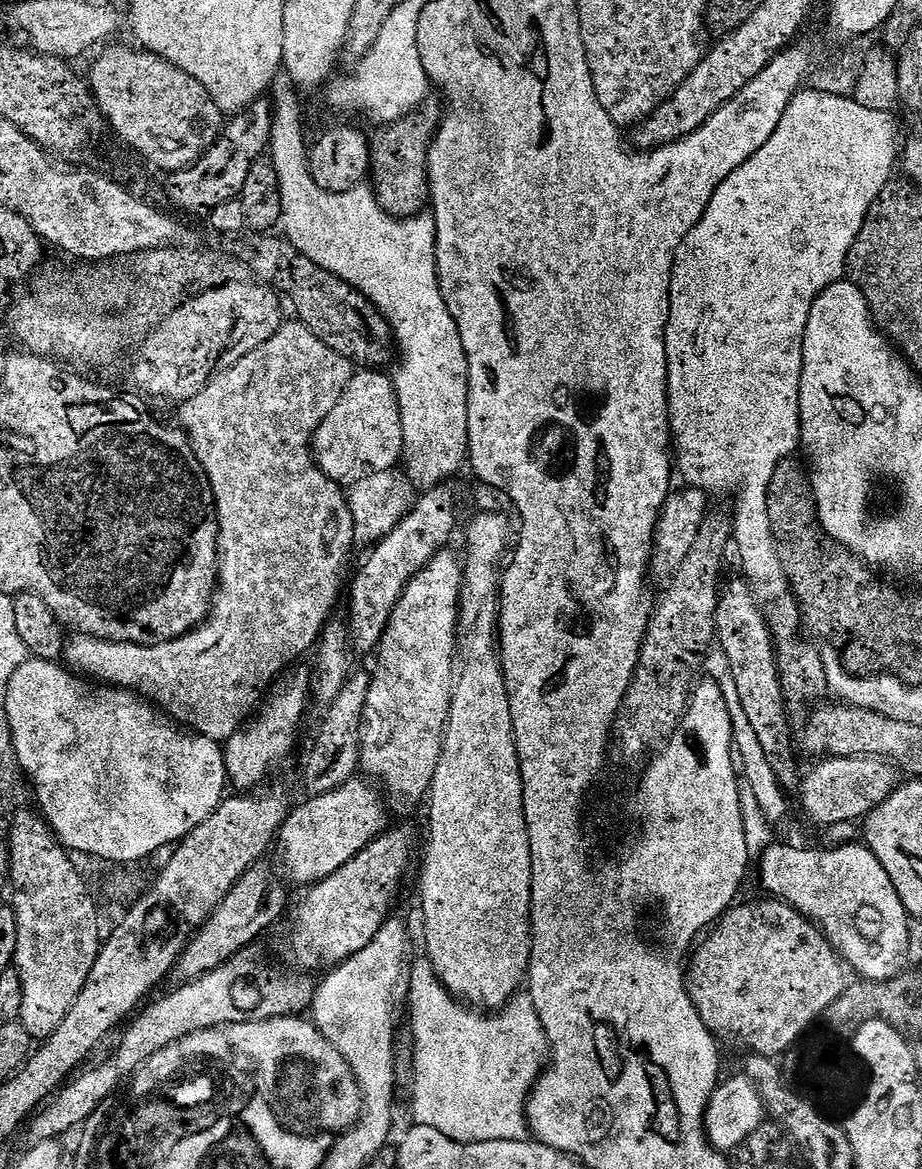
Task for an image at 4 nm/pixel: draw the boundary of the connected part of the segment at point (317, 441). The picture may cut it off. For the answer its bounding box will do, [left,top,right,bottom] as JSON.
[312,370,403,480]

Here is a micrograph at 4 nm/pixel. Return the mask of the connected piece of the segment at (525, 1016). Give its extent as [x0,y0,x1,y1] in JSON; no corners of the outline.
[412,988,550,1144]

